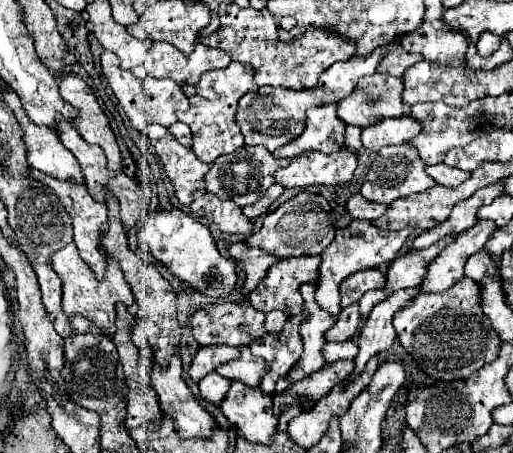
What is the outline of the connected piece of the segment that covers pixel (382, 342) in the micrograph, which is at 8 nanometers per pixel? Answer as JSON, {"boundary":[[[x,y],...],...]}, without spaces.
{"boundary":[[[418,288],[398,290],[392,296],[388,296],[384,302],[374,306],[374,310],[370,312],[370,316],[368,316],[364,328],[362,328],[362,334],[360,334],[360,342],[358,342],[360,352],[354,358],[354,364],[356,364],[354,372],[346,378],[346,382],[360,376],[372,356],[382,354],[386,348],[392,348],[392,344],[396,340],[396,332],[394,332],[394,326],[392,326],[392,316],[398,308],[408,304],[416,294],[418,294]]]}

